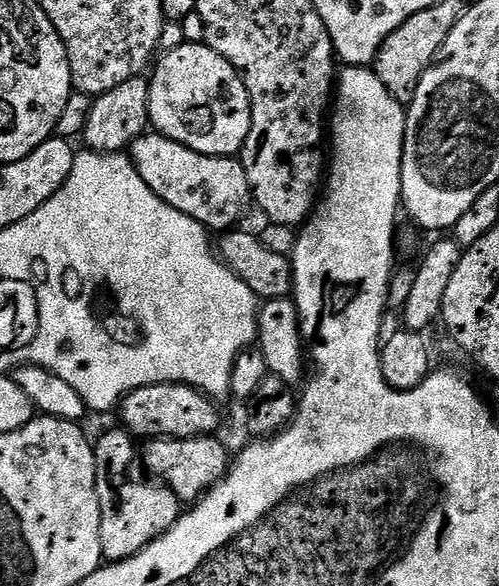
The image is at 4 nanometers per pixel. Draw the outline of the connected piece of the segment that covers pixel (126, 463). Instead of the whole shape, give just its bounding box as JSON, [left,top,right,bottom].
[93,429,183,563]

